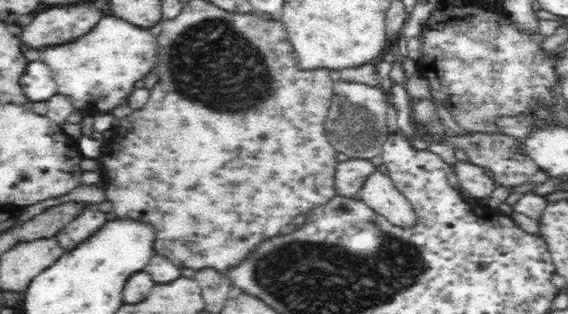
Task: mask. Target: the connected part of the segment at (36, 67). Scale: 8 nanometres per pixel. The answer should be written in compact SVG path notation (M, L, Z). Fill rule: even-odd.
M30 61L19 78L19 85L30 102L46 102L59 93L53 72L43 61Z

